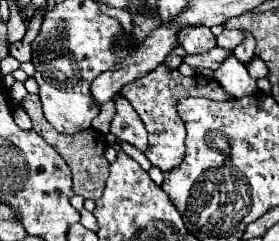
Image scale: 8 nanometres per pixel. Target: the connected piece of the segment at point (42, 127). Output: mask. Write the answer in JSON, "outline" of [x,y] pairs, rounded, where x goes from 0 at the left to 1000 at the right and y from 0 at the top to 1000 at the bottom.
{"outline":[[[97,390],[72,427],[93,469],[108,477],[115,510],[122,510],[122,544],[143,552],[143,568],[208,627],[208,643],[244,676],[244,693],[258,701],[258,743],[265,743],[265,801],[294,809],[308,826],[344,834],[351,809],[366,809],[373,793],[373,759],[380,759],[380,726],[387,726],[387,693],[394,676],[373,651],[373,618],[380,618],[380,577],[366,552],[351,552],[344,535],[308,535],[287,544],[272,560],[222,560],[208,544],[194,544],[194,527],[165,502],[151,461],[151,432],[136,390]]]}

